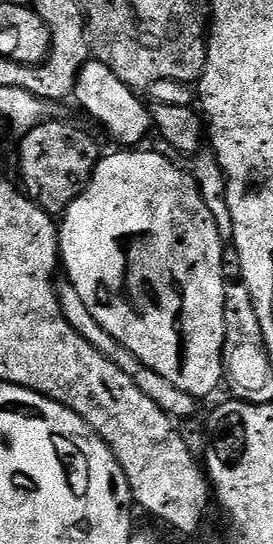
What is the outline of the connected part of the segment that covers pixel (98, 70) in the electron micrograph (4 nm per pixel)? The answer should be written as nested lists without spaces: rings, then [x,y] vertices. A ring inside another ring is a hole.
[[[89,61],[82,65],[82,69],[76,78],[76,90],[74,92],[74,103],[77,103],[114,142],[116,145],[136,145],[147,131],[153,130],[152,115],[149,108],[139,99],[133,88],[126,86],[106,65]]]

